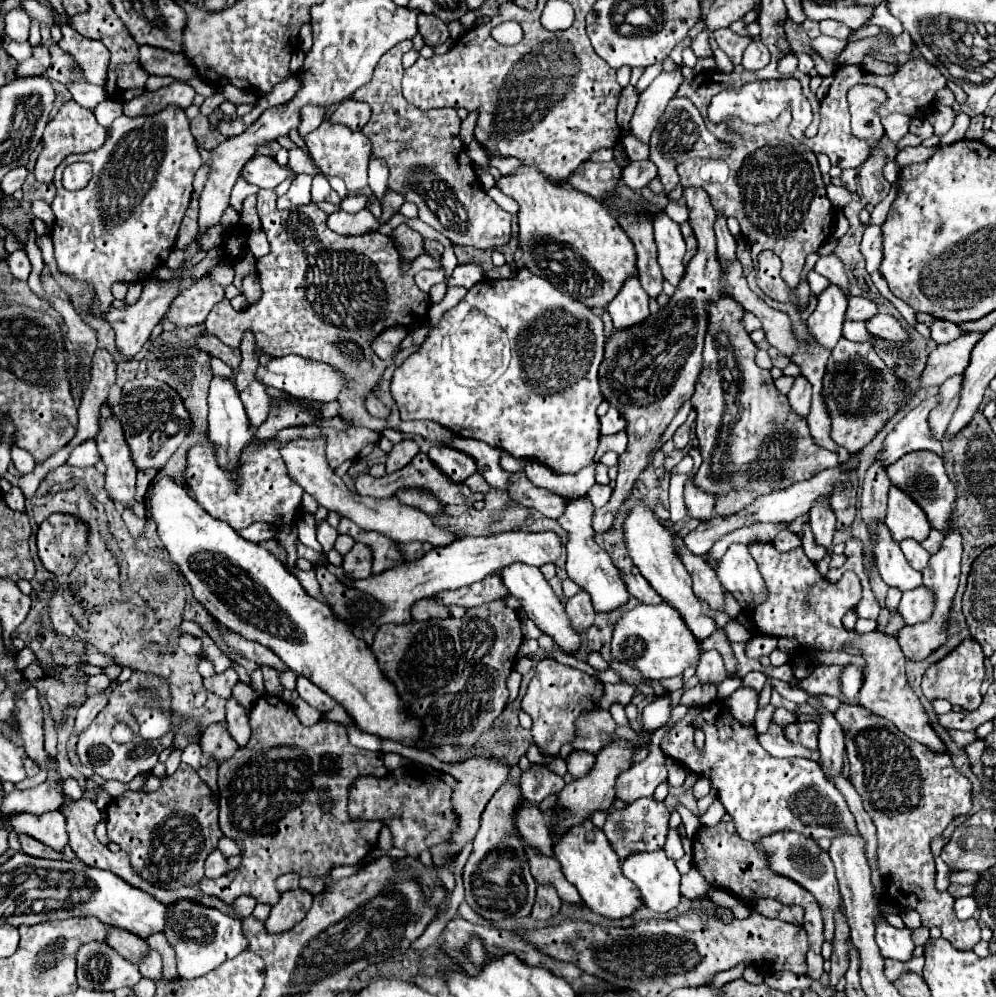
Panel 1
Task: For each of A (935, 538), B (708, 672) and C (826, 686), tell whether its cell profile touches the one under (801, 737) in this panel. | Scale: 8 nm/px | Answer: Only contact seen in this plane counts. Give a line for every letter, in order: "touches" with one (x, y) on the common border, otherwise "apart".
A: apart
B: apart
C: apart

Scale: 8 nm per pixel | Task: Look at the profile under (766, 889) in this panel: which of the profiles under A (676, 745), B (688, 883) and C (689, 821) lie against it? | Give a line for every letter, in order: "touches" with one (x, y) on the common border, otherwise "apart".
A: touches (736, 831)
B: touches (701, 875)
C: touches (695, 833)

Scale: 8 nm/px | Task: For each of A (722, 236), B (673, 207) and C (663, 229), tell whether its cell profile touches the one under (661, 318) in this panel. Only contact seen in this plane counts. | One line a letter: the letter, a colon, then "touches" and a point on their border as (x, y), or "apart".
A: touches (715, 234)
B: touches (688, 211)
C: touches (682, 275)

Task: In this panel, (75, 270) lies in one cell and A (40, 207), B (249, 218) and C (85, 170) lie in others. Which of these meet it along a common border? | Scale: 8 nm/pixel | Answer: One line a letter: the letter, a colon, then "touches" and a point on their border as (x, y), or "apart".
A: touches (54, 215)
B: apart
C: touches (72, 163)

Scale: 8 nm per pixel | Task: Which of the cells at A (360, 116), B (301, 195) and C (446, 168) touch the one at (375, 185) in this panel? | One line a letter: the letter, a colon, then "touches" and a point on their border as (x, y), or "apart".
A: apart
B: apart
C: touches (387, 167)

